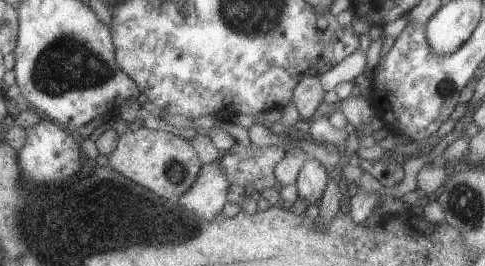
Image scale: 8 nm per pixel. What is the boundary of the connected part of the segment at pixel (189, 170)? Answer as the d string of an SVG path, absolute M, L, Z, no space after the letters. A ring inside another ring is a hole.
M143 126L119 135L117 146L107 159L107 166L165 200L174 200L184 193L192 185L201 165L187 140L173 133L149 130Z

